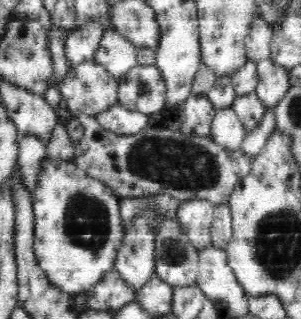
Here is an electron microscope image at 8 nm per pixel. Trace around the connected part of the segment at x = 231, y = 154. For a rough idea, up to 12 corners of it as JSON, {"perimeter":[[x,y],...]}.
{"perimeter":[[93,116],[73,162],[119,198],[226,206],[252,159],[167,125]]}

